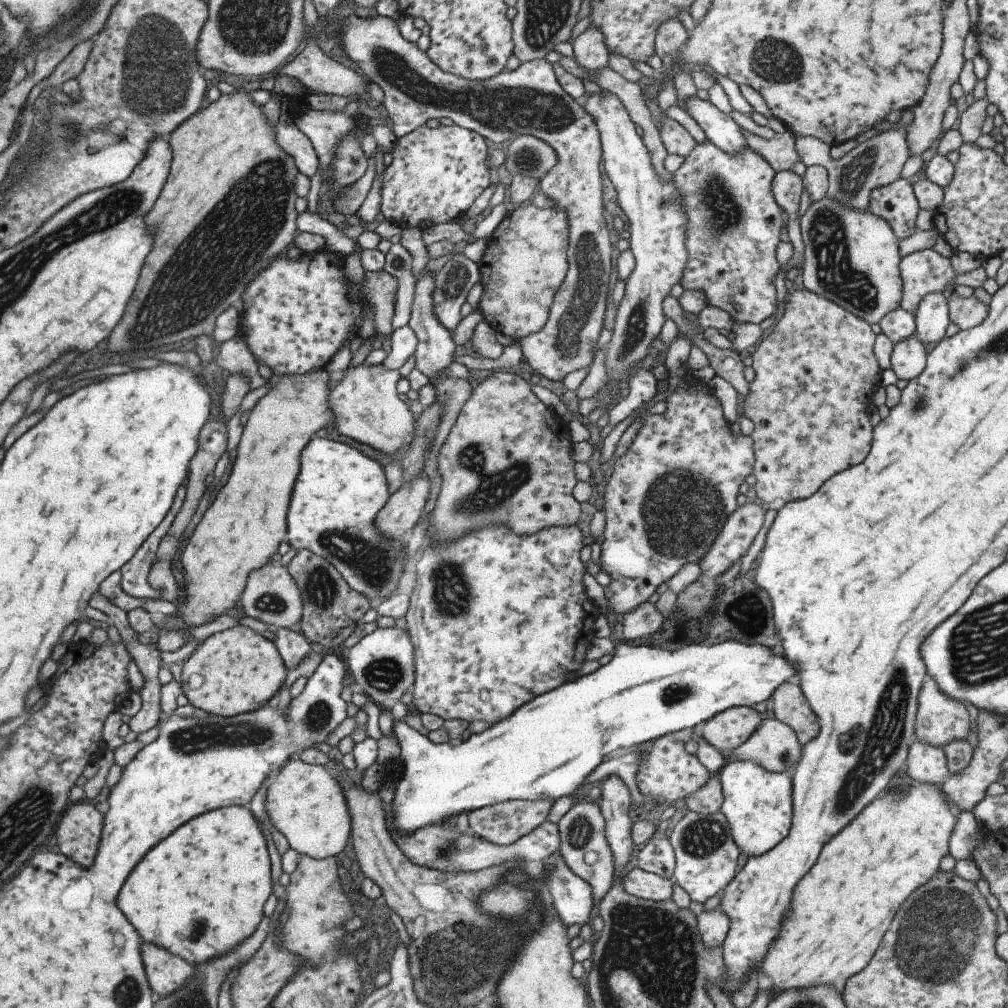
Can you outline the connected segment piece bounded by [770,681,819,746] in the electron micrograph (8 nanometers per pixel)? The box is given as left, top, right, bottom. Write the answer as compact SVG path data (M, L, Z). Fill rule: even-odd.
M787 681L780 684L770 697L774 718L793 730L801 746L817 736L819 724L799 685Z

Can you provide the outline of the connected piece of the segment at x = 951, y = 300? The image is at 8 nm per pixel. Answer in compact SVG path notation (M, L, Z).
M950 293L947 296L946 305L948 317L959 330L965 330L979 325L985 318L988 306L978 302L973 295L967 298L956 296Z

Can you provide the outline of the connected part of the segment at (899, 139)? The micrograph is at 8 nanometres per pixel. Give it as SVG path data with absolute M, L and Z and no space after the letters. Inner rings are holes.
M911 109L901 112L901 117L895 123L899 122L904 126L882 131L881 134L857 143L844 156L835 160L829 157L830 146L820 144L820 140L813 137L795 137L794 147L798 158L804 165L821 165L825 168L828 176L828 187L824 196L827 199L833 200L839 206L844 206L849 210L865 211L869 208L870 192L899 179L901 167L909 157L906 130L912 122Z

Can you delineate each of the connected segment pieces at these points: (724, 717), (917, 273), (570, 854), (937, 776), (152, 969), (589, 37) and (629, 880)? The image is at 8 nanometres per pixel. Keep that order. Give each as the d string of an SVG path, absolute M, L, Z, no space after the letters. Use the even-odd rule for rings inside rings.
M736 706L728 708L703 724L701 737L694 732L683 747L688 754L694 755L700 738L707 741L722 753L728 753L751 736L751 733L761 724L764 715L752 707Z
M933 249L900 257L898 269L902 292L899 307L912 315L926 294L941 293L947 286L954 286L956 277L949 257L943 257Z
M575 800L556 825L560 840L559 854L575 876L590 884L593 903L597 902L608 891L614 878L614 858L604 837L604 818L597 801Z
M913 739L906 752L906 774L911 782L940 786L947 778L946 758L941 748Z
M144 941L141 960L154 998L167 996L181 988L194 973L192 964Z
M587 27L571 42L574 60L586 72L583 79L600 71L607 64L608 50L604 43L604 36L597 28Z
M636 867L622 876L622 889L631 896L652 901L670 899L672 880L665 880L656 874Z

